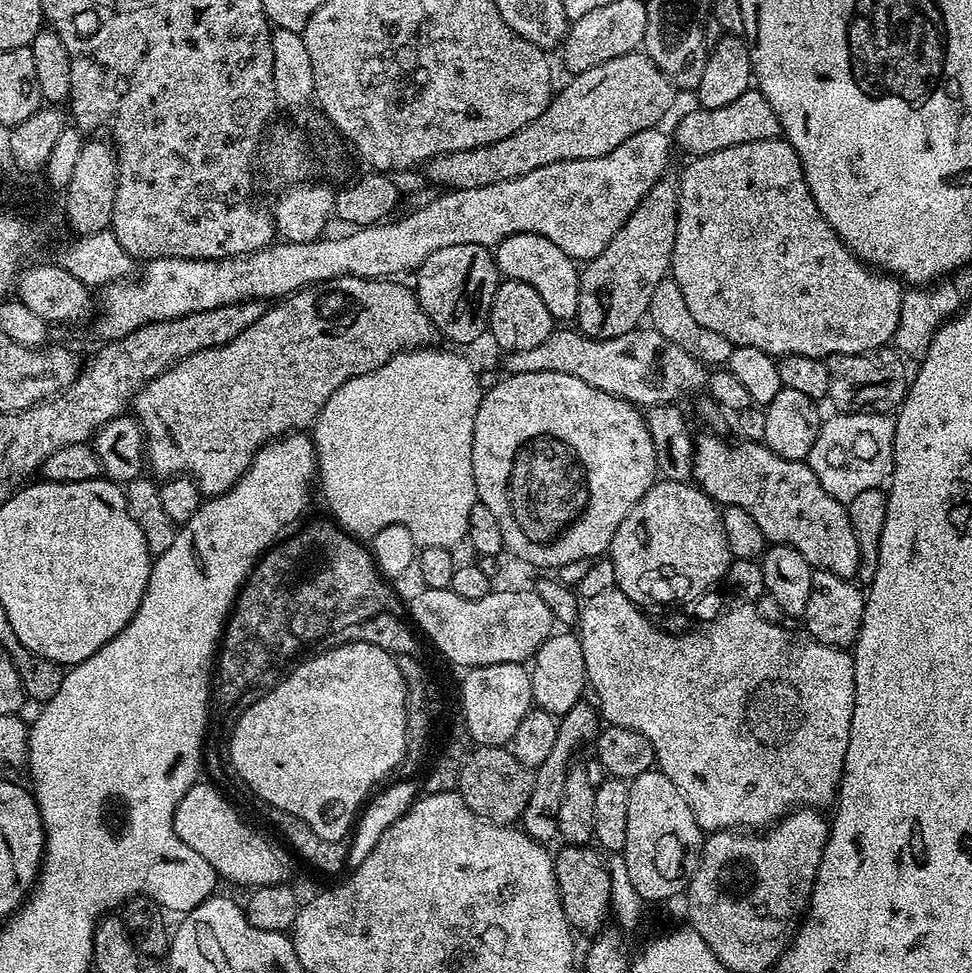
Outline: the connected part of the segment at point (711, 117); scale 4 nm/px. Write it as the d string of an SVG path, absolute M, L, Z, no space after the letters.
M753 86L746 94L734 98L730 106L717 108L693 107L693 112L688 112L676 124L674 144L684 152L689 152L689 157L714 154L718 150L726 150L730 146L742 146L746 142L762 142L775 140L781 135L778 114L774 114L774 106L766 102L760 89Z

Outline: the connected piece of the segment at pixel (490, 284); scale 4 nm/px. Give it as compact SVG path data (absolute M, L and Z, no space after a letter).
M446 246L446 250L434 250L426 262L422 262L414 273L414 291L420 299L420 305L430 322L441 337L453 340L456 344L472 344L480 335L485 335L488 326L488 315L494 302L496 285L502 277L496 267L493 253L482 246Z

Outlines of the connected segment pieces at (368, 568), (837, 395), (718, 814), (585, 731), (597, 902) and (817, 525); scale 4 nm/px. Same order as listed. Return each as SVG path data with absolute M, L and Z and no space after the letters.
M331 519L316 520L301 532L294 533L289 540L283 540L273 544L257 560L228 613L214 661L215 711L217 708L220 712L239 713L253 696L263 691L260 682L268 676L283 677L307 644L316 644L323 636L331 637L342 630L342 626L366 622L366 618L374 618L379 612L397 611L398 597L393 585L380 575L371 551Z
M895 347L875 348L872 352L862 354L838 354L827 357L826 363L830 370L827 399L833 400L841 413L879 409L888 414L903 404L910 383L910 372L904 369L905 357Z
M613 586L610 590L606 590L602 594L594 594L587 597L583 601L580 618L578 621L578 635L582 642L582 658L586 658L586 674L588 675L588 684L596 687L600 691L599 711L602 713L603 719L609 725L617 724L623 728L630 730L638 730L638 734L642 734L646 738L650 738L650 746L654 746L656 751L656 764L659 771L666 774L666 778L670 778L670 782L674 782L674 786L678 786L678 790L682 790L682 794L690 802L690 810L694 810L694 818L698 822L698 826L705 833L723 832L725 830L740 830L745 826L768 826L773 822L785 817L789 812L798 808L814 808L824 810L837 799L840 790L840 779L844 773L844 763L846 762L846 746L850 742L850 718L854 718L854 662L852 661L852 652L843 648L832 648L829 644L823 644L817 640L813 640L807 634L799 636L796 632L784 628L783 623L775 624L774 622L766 622L766 618L762 618L762 614L758 614L755 603L740 602L737 608L732 608L729 612L724 612L721 616L713 618L709 624L704 624L701 628L689 627L687 630L677 634L675 632L665 630L663 627L655 628L646 617L643 616L641 605L636 604L630 598L626 598L626 594L622 594L620 589Z
M581 702L575 704L565 716L559 717L554 746L550 749L550 755L546 757L546 762L542 762L534 770L536 781L534 782L534 790L530 794L530 802L522 817L522 828L535 840L549 842L548 840L555 841L557 839L558 806L562 806L564 779L568 773L570 761L573 759L571 756L583 744L591 745L602 728L602 720L597 709L593 705L592 708L587 702Z
M564 844L561 849L560 853L558 851L555 853L554 863L556 865L556 881L560 890L560 901L564 907L568 923L577 933L599 934L609 923L612 912L607 859L595 847L586 844Z
M711 430L705 431L705 436L697 435L695 437L696 449L694 450L694 462L692 463L692 480L709 496L710 499L716 501L720 506L738 506L742 510L746 510L746 514L750 514L754 518L754 522L758 522L759 528L762 530L765 541L769 545L785 544L794 550L798 550L798 554L802 554L802 558L806 558L806 562L810 562L810 566L814 570L821 572L829 572L830 574L838 574L844 580L852 580L860 571L860 551L858 550L858 538L854 536L854 530L850 526L850 518L845 501L834 499L822 486L822 482L818 482L818 474L814 474L814 470L807 462L803 460L791 460L790 458L782 458L778 454L774 454L774 450L770 450L767 444L757 442L755 440L741 439L740 444L731 444L728 440L723 440L723 435L717 434Z

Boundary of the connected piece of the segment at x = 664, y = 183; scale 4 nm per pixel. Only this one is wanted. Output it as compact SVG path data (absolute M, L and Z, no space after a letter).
M665 174L657 184L638 202L634 214L626 218L622 230L610 238L610 246L598 254L598 258L587 261L580 268L580 285L578 286L578 310L575 327L584 336L590 338L618 338L618 334L626 334L630 330L641 327L648 315L650 298L654 298L654 290L658 282L669 275L674 254L674 238L678 234L678 202L680 201L680 185L671 175Z

